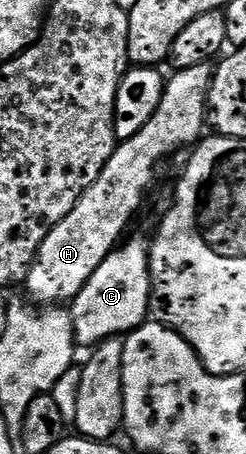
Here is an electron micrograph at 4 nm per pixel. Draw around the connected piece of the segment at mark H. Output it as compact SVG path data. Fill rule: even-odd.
M209 64L174 71L174 76L166 79L165 93L151 122L147 122L139 134L118 143L107 166L103 166L97 181L79 198L71 214L67 214L67 218L63 218L63 222L59 222L59 226L43 238L43 246L39 246L24 283L38 305L61 306L77 297L79 290L87 286L91 274L95 274L114 248L122 243L126 235L125 227L140 208L157 163L164 156L180 148L188 149L202 139L206 131L204 128L207 128L207 105L213 73L214 69Z

